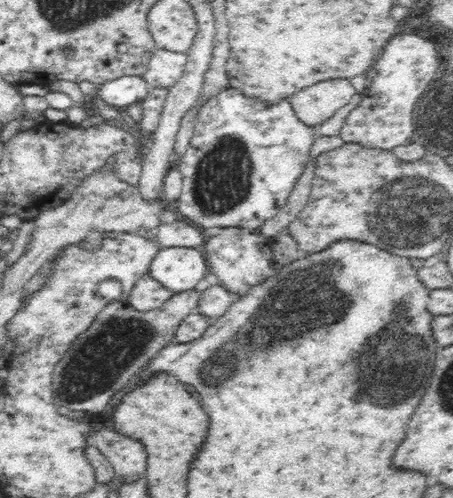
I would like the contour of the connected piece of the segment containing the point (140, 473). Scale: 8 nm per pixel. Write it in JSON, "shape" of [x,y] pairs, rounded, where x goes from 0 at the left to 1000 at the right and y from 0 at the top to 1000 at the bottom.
{"shape":[[[230,857],[216,867],[208,867],[205,859],[192,888],[216,900],[272,968],[300,968],[322,952],[322,908],[307,884],[287,884],[256,863]]]}

